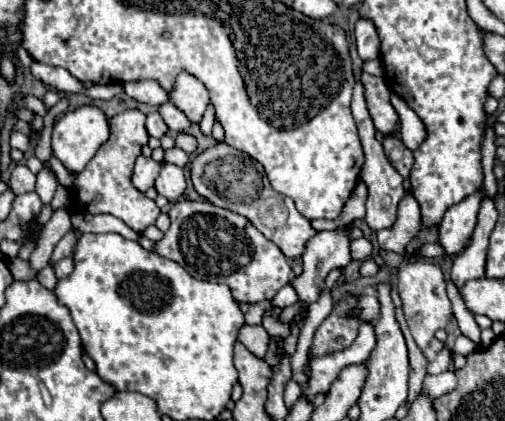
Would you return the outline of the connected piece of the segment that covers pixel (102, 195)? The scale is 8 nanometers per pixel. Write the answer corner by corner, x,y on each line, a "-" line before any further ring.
134,109
124,111
110,119
110,129
112,129
110,139
96,151
96,155
92,157
92,161
86,165
84,171
70,173
72,175
70,195
72,195
72,201
76,201
76,205
70,205
70,211
88,213
88,215
110,213
122,219
136,233
142,233
146,227
154,225
156,217
160,215
160,207
132,185
134,163
138,155
142,153
142,145
148,143
144,121
146,121
146,115

